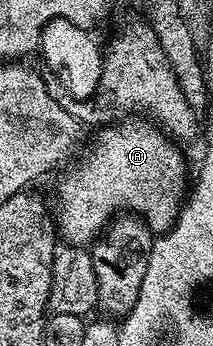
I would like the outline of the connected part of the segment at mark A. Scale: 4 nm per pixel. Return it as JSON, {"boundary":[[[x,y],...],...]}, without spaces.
{"boundary":[[[123,120],[118,124],[107,124],[96,134],[99,135],[95,138],[95,150],[89,151],[83,159],[80,157],[59,182],[58,237],[72,246],[86,247],[102,235],[112,218],[124,212],[141,216],[152,231],[170,230],[171,225],[179,218],[179,197],[183,194],[183,181],[187,178],[187,166],[179,151],[182,149],[157,126],[145,120]]]}

